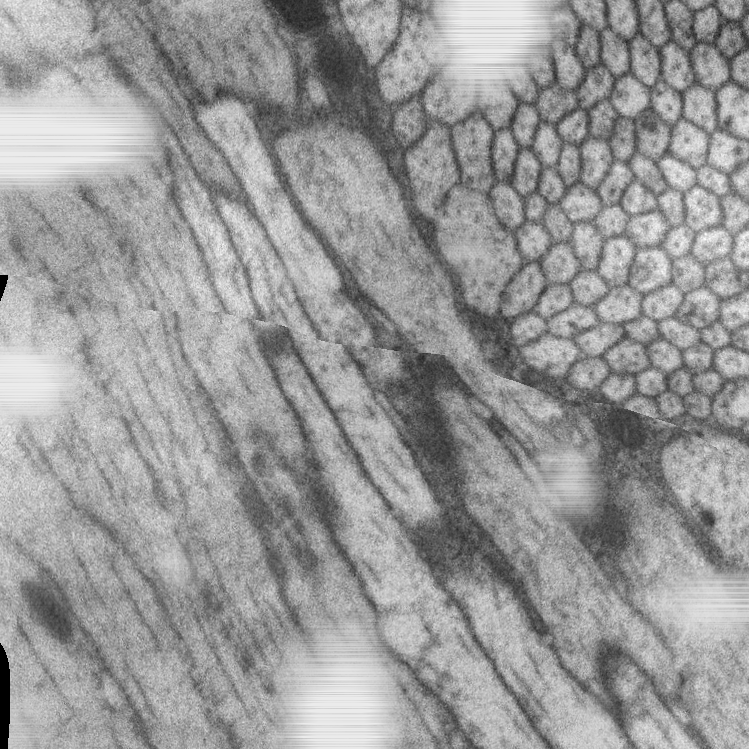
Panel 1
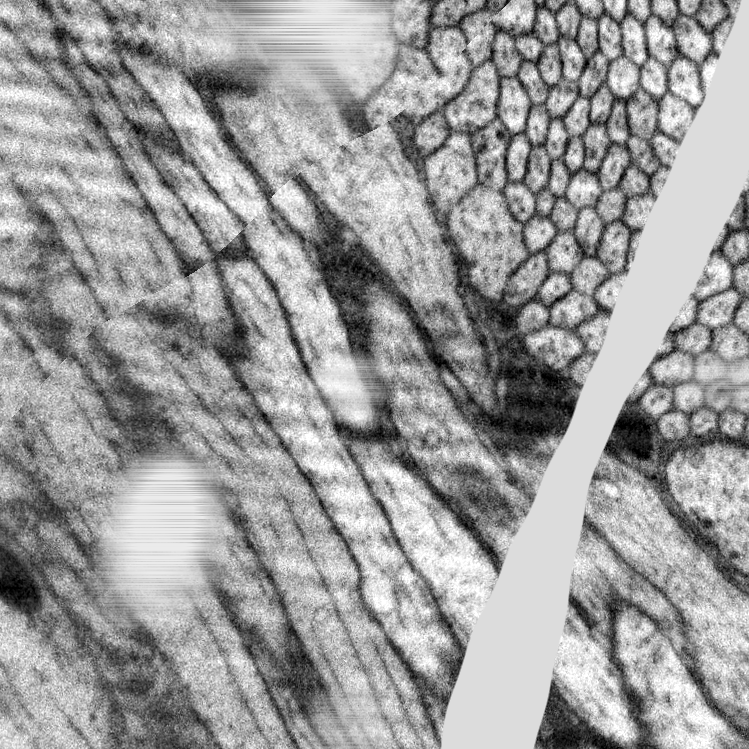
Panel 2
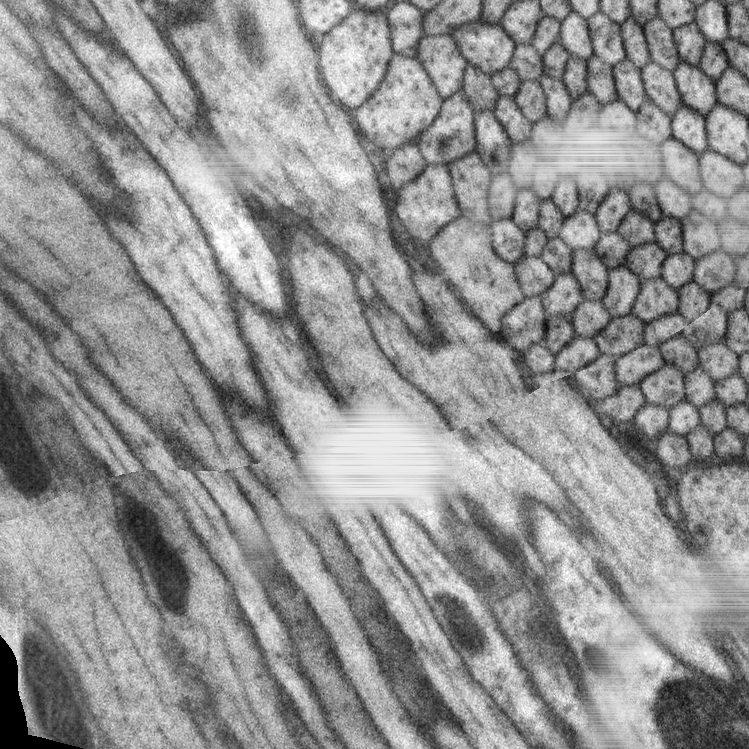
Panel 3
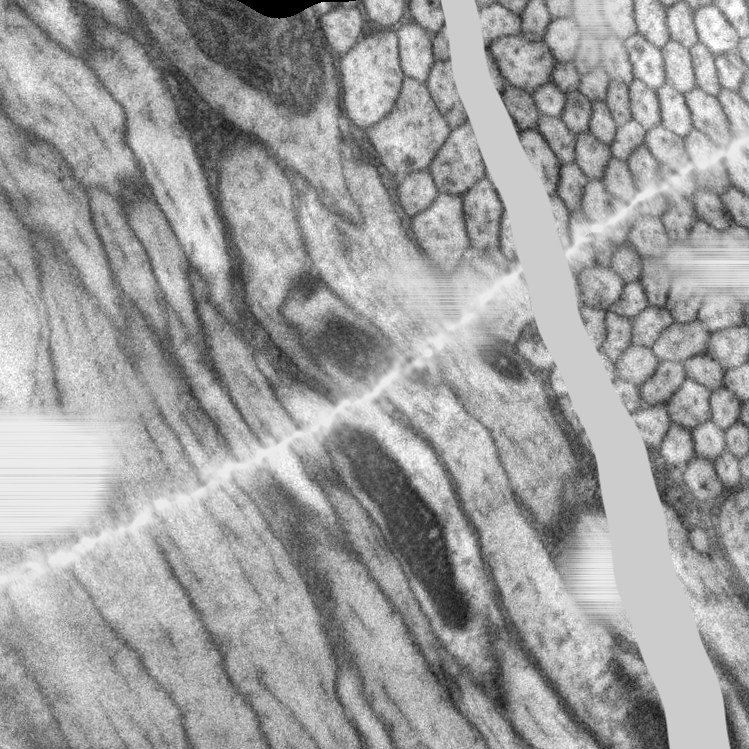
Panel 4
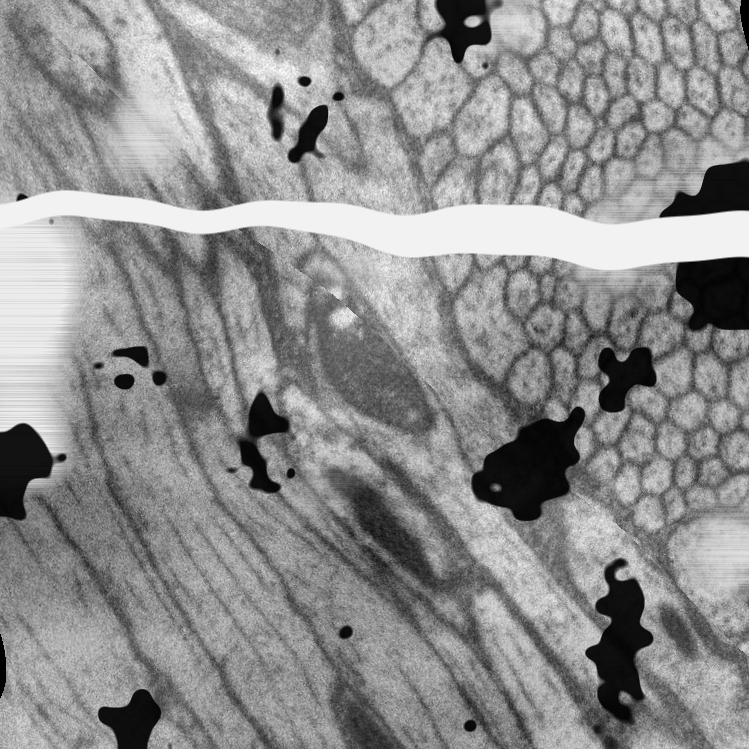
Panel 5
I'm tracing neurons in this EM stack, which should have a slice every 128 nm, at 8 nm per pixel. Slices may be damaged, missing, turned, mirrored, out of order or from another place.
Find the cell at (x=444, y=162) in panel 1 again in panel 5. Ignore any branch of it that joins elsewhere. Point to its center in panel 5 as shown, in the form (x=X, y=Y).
(x=456, y=192)

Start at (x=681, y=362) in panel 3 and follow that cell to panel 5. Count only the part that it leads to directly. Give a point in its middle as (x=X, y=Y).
(x=648, y=399)

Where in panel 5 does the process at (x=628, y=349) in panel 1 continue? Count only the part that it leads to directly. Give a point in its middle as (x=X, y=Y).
(x=639, y=444)

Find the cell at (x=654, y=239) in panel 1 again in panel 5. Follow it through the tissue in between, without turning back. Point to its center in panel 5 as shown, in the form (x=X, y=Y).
(x=656, y=289)

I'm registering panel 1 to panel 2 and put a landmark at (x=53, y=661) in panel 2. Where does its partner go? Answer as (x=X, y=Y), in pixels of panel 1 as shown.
(x=79, y=702)

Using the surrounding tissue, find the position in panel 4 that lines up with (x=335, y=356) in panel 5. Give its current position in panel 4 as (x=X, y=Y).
(x=303, y=323)

